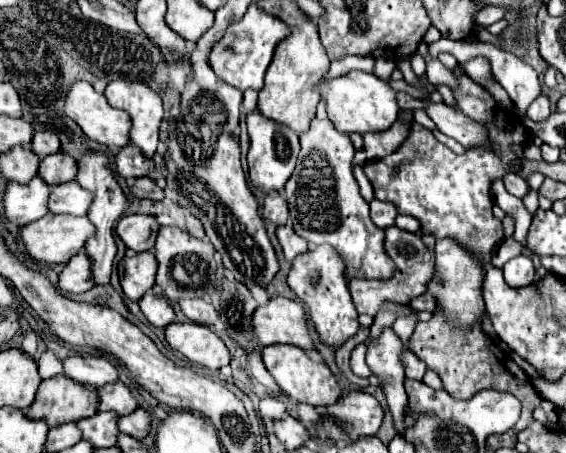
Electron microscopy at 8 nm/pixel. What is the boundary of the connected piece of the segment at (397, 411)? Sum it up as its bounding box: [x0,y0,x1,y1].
[366,328,408,434]

